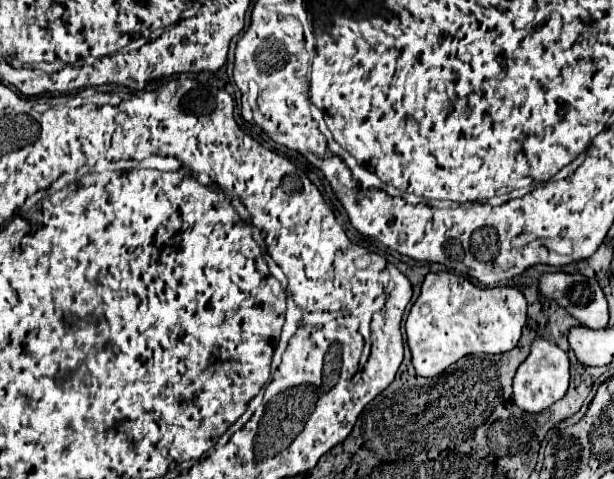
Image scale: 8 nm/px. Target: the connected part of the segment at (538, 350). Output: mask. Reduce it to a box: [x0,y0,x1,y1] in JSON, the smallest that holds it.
[513,338,569,412]

